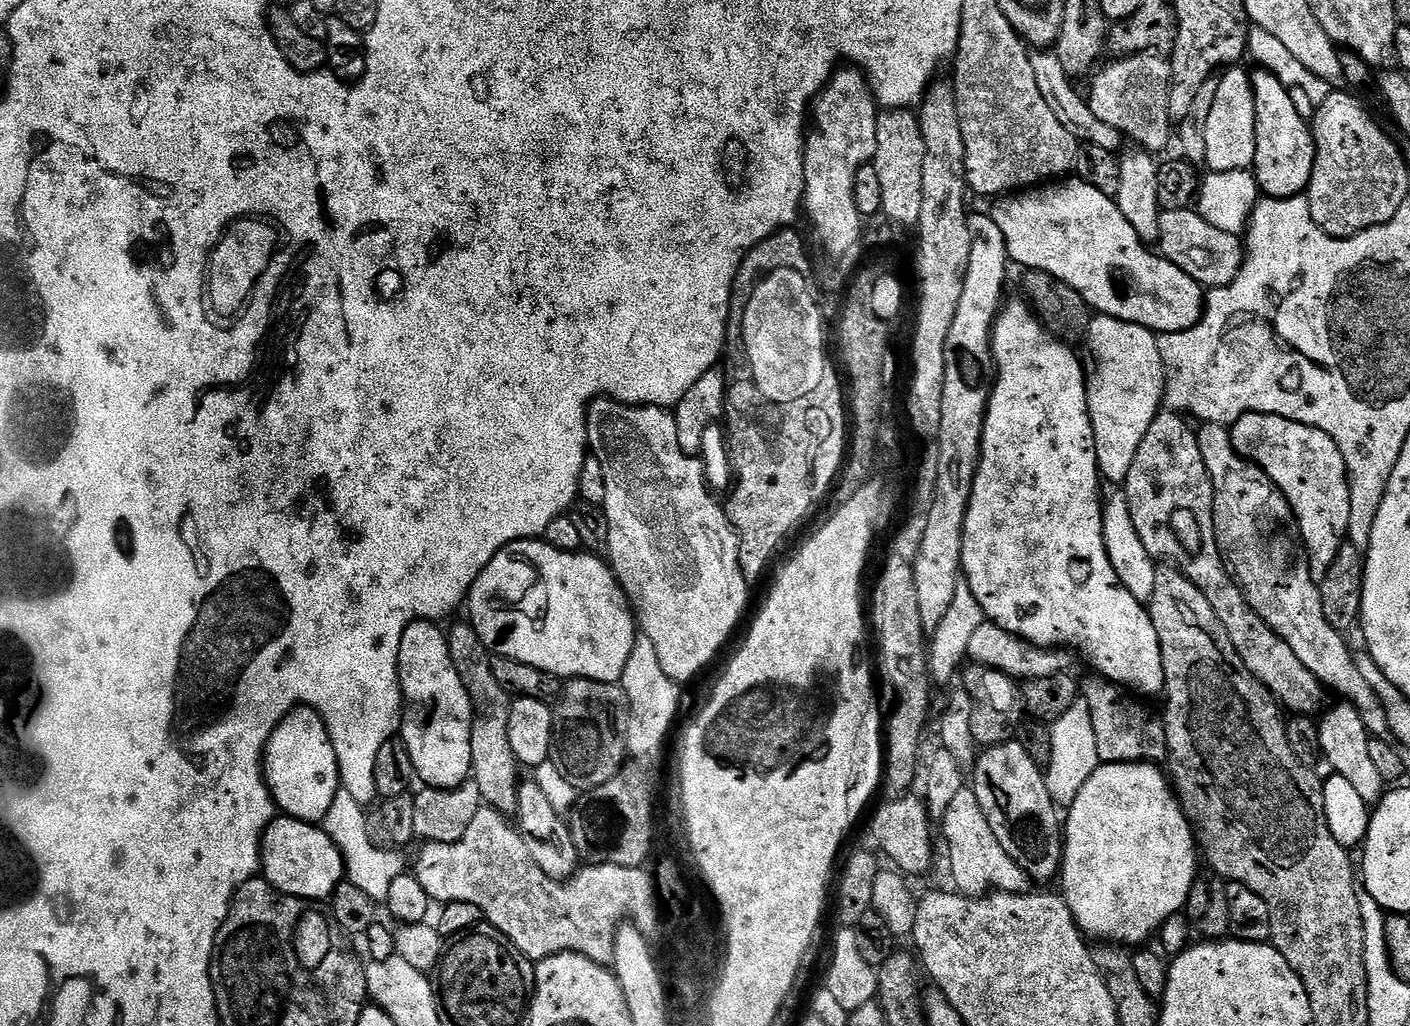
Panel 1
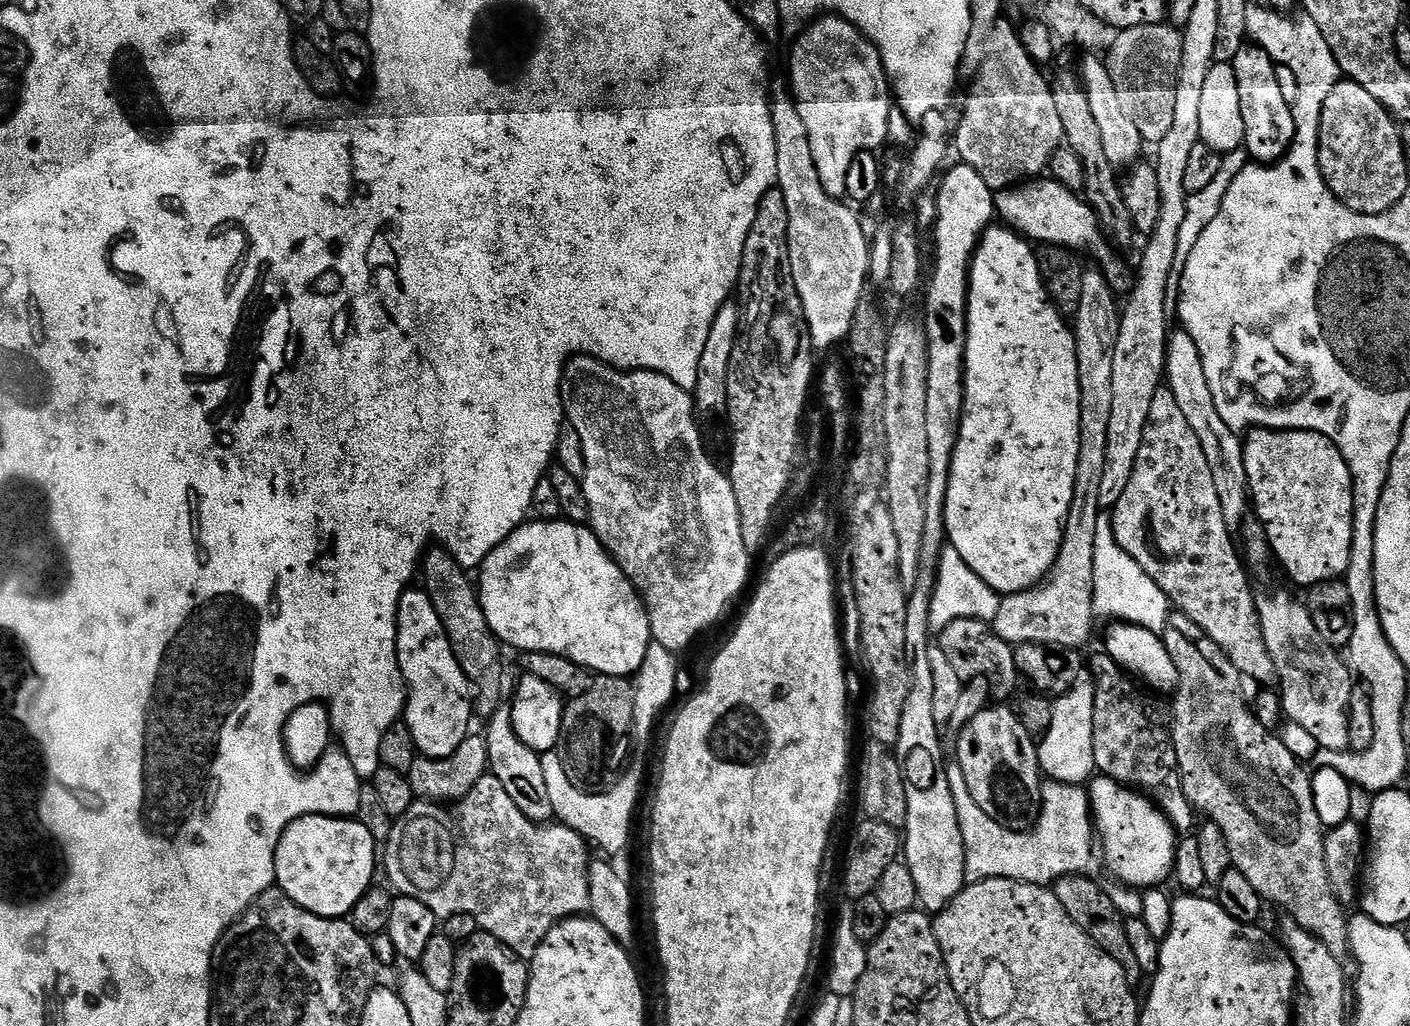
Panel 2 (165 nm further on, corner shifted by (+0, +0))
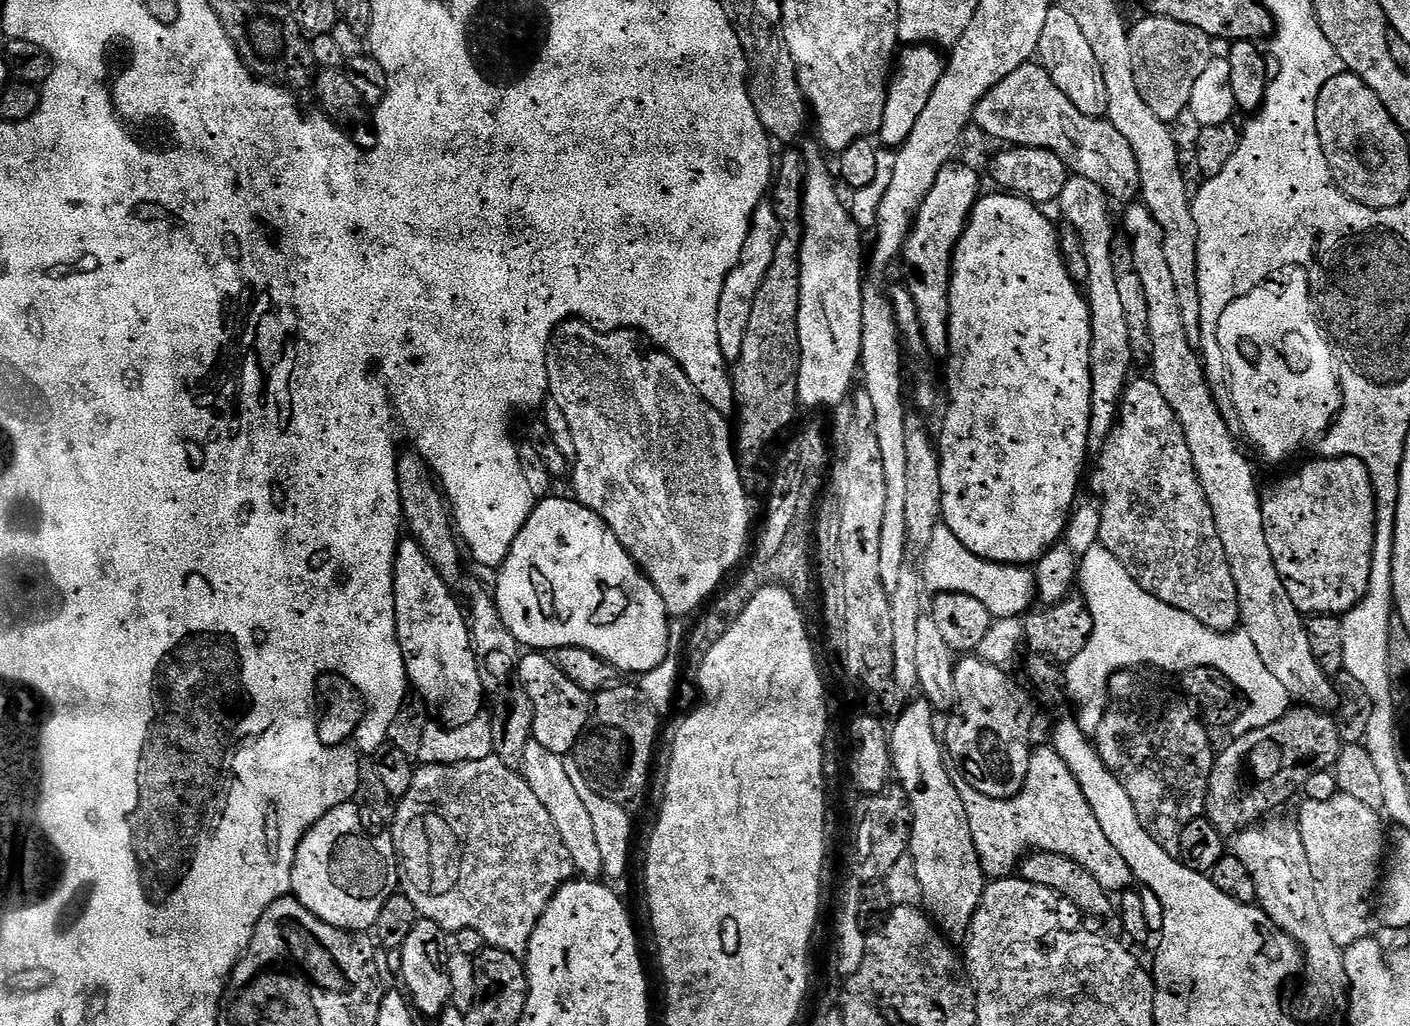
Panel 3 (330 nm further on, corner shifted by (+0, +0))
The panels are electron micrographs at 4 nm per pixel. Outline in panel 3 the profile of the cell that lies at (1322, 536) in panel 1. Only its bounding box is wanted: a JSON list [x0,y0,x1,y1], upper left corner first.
[1262,456,1376,614]

